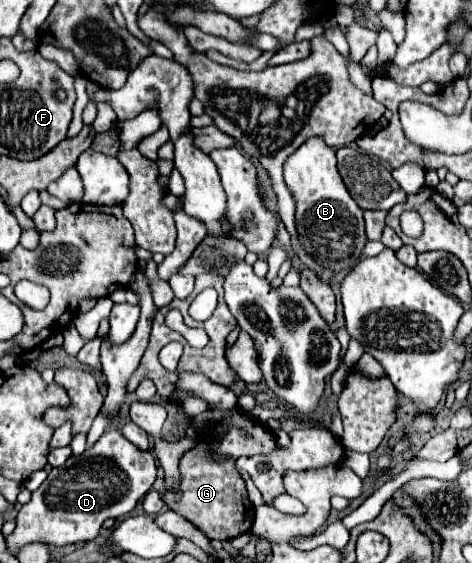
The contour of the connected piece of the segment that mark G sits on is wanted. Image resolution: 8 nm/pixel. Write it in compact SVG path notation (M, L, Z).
M198 444L196 448L184 454L180 462L180 472L182 472L180 494L174 494L166 500L170 510L188 518L212 540L214 538L232 540L240 534L250 532L252 520L254 520L254 508L248 500L244 478L234 468L234 460L226 460L218 464L212 458L208 458L206 448Z

